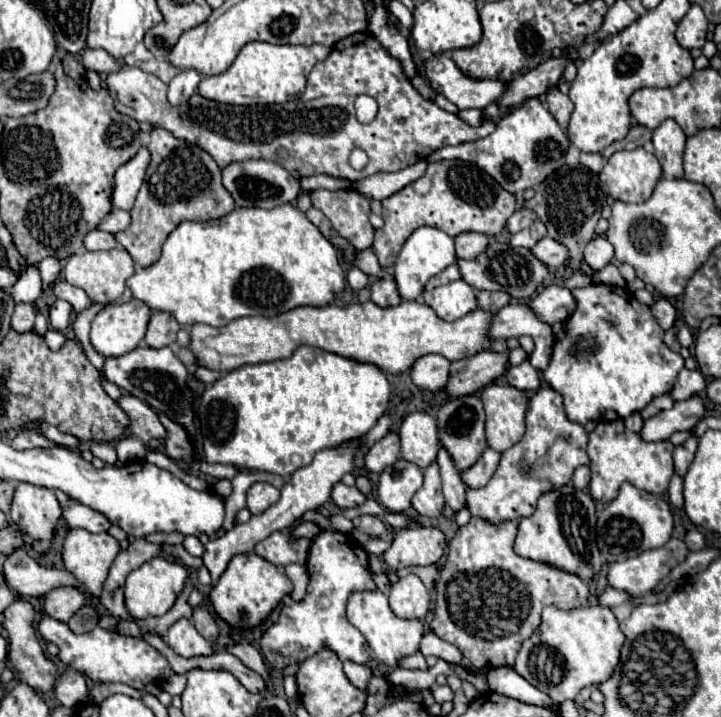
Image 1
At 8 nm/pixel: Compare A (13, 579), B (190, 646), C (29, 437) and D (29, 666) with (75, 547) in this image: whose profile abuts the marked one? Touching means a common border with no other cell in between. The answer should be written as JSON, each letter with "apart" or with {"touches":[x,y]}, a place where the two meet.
{"A":{"touches":[75,578]},"B":"apart","C":"apart","D":"apart"}

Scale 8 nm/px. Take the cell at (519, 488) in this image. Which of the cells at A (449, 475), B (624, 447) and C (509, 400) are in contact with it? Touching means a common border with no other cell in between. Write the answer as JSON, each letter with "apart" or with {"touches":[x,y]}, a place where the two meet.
{"A":{"touches":[465,497]},"B":{"touches":[587,451]},"C":{"touches":[525,428]}}

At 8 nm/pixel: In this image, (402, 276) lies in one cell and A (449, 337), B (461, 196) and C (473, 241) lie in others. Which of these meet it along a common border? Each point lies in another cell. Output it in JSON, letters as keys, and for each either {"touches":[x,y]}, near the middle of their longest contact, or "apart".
{"A":{"touches":[410,300]},"B":{"touches":[413,231]},"C":{"touches":[454,249]}}

